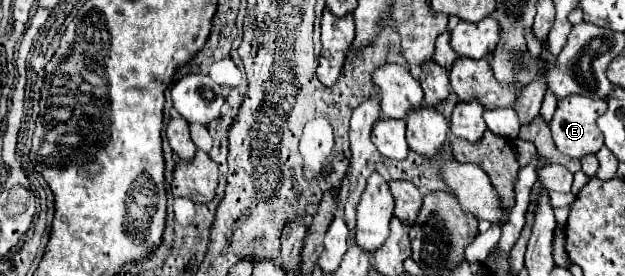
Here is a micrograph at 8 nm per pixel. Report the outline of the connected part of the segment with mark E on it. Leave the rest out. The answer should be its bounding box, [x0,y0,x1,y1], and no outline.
[550,94,608,158]

